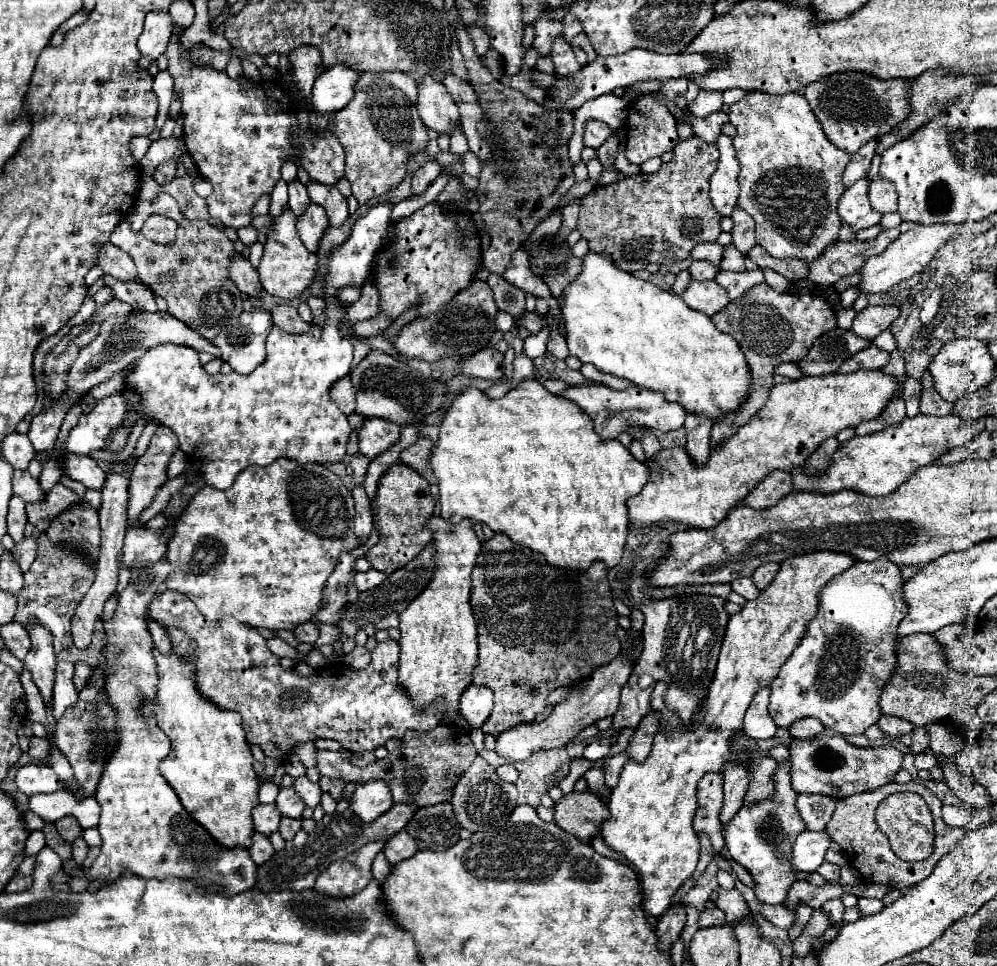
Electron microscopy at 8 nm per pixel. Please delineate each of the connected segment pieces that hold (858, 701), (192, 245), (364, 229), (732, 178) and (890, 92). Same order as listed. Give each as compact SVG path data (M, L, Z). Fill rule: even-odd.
M875 560L875 562L855 562L851 568L847 568L843 574L835 576L829 580L829 584L819 592L819 612L817 616L809 622L809 628L805 630L805 636L803 640L799 642L799 646L793 650L793 654L785 660L785 664L781 666L777 678L773 680L771 684L771 700L769 700L769 714L773 718L773 722L779 726L779 728L791 728L793 722L797 722L799 718L817 718L821 720L827 728L835 730L837 734L863 734L869 726L877 724L877 720L881 718L881 708L879 708L879 698L881 698L881 692L885 688L885 684L889 682L889 676L895 672L895 664L897 664L897 640L899 640L899 634L897 634L897 626L899 622L907 616L909 612L909 606L905 602L905 596L903 596L903 578L901 578L901 570L897 564L893 564L891 560Z
M123 220L113 236L111 244L125 250L139 270L139 280L153 290L155 296L165 298L169 314L197 330L203 338L213 340L229 320L237 318L241 308L241 292L229 278L229 264L235 252L233 242L217 228L203 220L181 220L177 222L175 242L165 246L147 240L141 232L133 232L129 222Z
M377 204L373 206L363 218L355 222L355 228L351 232L351 238L335 248L329 256L329 274L327 274L327 288L325 288L325 304L327 304L327 324L319 328L317 324L311 324L313 328L307 334L295 336L287 334L281 328L273 328L267 338L267 360L261 364L261 368L255 368L255 372L241 376L237 372L231 372L227 376L223 374L207 374L199 362L197 352L193 348L185 348L181 344L161 344L157 348L151 348L127 374L123 390L131 390L139 396L139 402L131 406L135 410L137 420L145 422L157 422L159 426L171 428L179 438L179 448L187 454L187 458L201 462L201 476L207 486L213 486L217 490L227 490L235 476L245 470L247 466L267 466L275 462L277 458L289 458L299 464L317 462L317 464L333 464L343 462L347 456L347 442L351 436L351 426L347 422L347 416L339 410L339 406L331 400L329 390L335 382L345 378L351 368L353 360L353 346L349 340L345 340L339 334L339 318L343 312L343 306L337 300L337 292L347 284L361 284L369 278L369 262L373 260L375 252L381 248L381 238L389 226L393 206L391 204Z
M721 134L717 140L717 146L719 146L721 158L719 158L719 168L711 176L711 202L721 216L731 216L737 204L737 192L739 192L739 184L737 184L739 164L729 136Z
M837 72L805 86L803 96L807 98L817 120L821 122L825 136L837 148L843 148L853 154L869 140L879 140L907 118L909 86L911 80L903 78L877 80L875 76L865 72Z

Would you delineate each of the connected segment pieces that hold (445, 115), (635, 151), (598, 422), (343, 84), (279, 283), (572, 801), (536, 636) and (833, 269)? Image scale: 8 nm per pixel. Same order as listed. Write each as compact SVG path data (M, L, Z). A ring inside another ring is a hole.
M425 76L425 80L417 86L419 86L417 110L423 124L429 130L435 130L437 134L451 136L453 130L461 126L461 122L457 104L449 96L447 88L443 84L437 84L435 80L429 80L429 76Z
M653 96L639 98L631 104L629 118L627 118L627 144L625 144L625 156L631 164L641 166L645 160L661 156L667 150L673 150L679 142L677 138L677 122L673 114L667 110L667 106L659 104Z
M577 384L561 392L559 396L575 402L591 420L593 420L593 430L603 438L603 440L617 440L621 432L631 432L633 440L641 440L643 432L641 430L659 430L659 432L671 432L683 426L687 412L681 408L681 404L669 404L663 400L659 392L649 392L645 388L629 386L627 390L611 390L605 384Z
M337 64L315 80L313 104L317 114L331 114L343 110L355 94L359 74L345 64Z
M289 208L283 212L283 216L273 220L273 230L267 236L263 260L259 264L259 280L261 280L263 290L267 290L271 296L285 298L285 300L293 300L293 298L301 296L315 282L315 276L319 270L317 256L311 254L303 246L301 238L297 236L295 222L297 220L295 220L293 212L289 212Z
M571 792L555 806L555 824L585 844L601 836L601 824L607 818L609 810L605 802L589 792Z
M495 534L483 544L471 580L471 606L479 626L479 664L473 670L473 684L487 686L495 694L493 714L483 726L485 734L497 738L515 724L533 722L537 712L545 708L545 696L551 690L587 678L593 668L607 664L621 650L615 636L617 610L607 582L607 568L601 562L595 562L587 572L549 568L541 554L519 548L505 534Z
M893 228L893 230L881 230L877 238L867 242L859 240L837 242L835 248L829 248L829 252L825 252L821 260L817 260L817 264L809 264L809 282L819 286L831 286L843 276L855 274L861 268L863 260L881 254L893 240L899 238L899 234L901 232Z

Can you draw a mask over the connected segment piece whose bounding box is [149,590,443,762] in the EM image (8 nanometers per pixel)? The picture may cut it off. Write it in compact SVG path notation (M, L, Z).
M165 590L155 594L149 604L149 618L161 624L169 632L169 640L173 652L187 660L193 658L195 664L195 684L197 692L213 702L221 710L233 710L243 716L243 726L247 732L247 742L257 744L265 756L277 758L283 762L293 752L297 744L313 742L317 738L337 740L349 752L373 752L379 746L385 746L387 740L401 740L407 730L429 730L441 722L443 698L437 698L427 710L419 712L409 698L397 686L397 668L399 668L399 644L395 640L387 640L377 644L373 650L371 662L365 670L351 670L343 664L331 664L315 670L315 674L303 678L295 670L283 670L279 658L267 648L265 638L251 626L241 624L237 618L225 618L219 622L209 622L191 600L185 600L179 592Z

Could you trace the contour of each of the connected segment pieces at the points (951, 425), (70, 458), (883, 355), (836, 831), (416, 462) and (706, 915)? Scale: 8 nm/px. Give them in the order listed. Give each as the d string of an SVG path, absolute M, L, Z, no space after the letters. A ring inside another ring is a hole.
M955 414L949 416L915 416L905 418L897 428L885 428L873 436L853 438L849 444L841 446L833 454L833 464L829 472L821 476L807 476L803 468L791 472L793 490L819 490L819 492L837 492L837 490L857 490L867 496L887 496L907 482L919 468L937 462L951 448L963 446L981 432L977 424L969 424Z
M65 454L63 474L71 480L81 482L85 488L91 488L91 490L101 490L107 478L93 458L81 456L81 454Z
M869 346L863 352L847 358L839 366L839 372L849 374L853 370L879 370L879 368L883 368L887 364L887 360L889 360L889 354L887 352L879 350L877 346Z
M907 782L907 784L885 784L873 792L865 792L865 794L857 794L857 796L849 796L845 800L837 800L837 808L833 812L831 822L827 824L829 836L833 838L833 842L837 842L843 852L849 856L849 864L861 874L863 882L873 882L873 884L887 884L893 886L897 890L905 890L911 888L919 882L923 882L935 868L935 864L947 854L951 852L951 848L961 840L961 836L965 834L965 830L961 828L949 828L943 820L941 820L941 800L929 790L925 788L921 782ZM895 792L917 792L931 808L933 814L933 822L935 822L935 840L933 840L933 854L923 860L923 862L905 862L901 858L895 856L895 852L889 846L887 836L879 830L877 822L875 822L875 810L879 806L881 800L885 800L887 796L895 794Z
M417 424L417 428L421 430L419 440L401 452L399 462L413 468L415 472L419 472L429 484L437 484L437 478L433 476L433 470L429 466L429 458L439 440L439 428L429 426L429 424Z
M705 908L699 916L699 926L701 928L709 928L709 926L719 926L725 924L725 912L719 908Z

